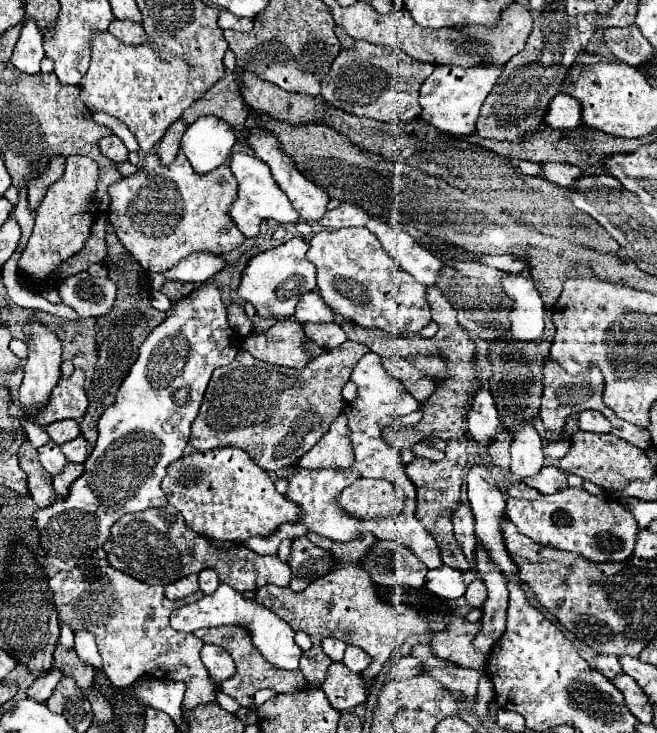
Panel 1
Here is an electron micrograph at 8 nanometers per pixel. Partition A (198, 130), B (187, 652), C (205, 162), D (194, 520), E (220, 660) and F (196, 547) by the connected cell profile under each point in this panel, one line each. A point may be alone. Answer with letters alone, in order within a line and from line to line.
A C
B
D
E
F

